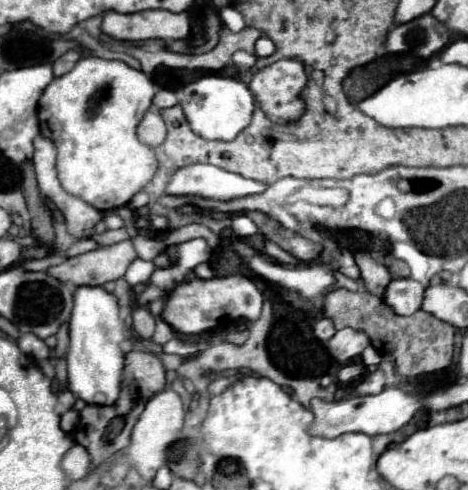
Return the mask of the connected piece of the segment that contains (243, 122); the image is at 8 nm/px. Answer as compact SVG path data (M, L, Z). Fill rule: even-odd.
M203 76L183 88L183 102L181 108L185 118L195 134L207 140L233 140L243 128L249 126L253 110L255 110L255 96L251 94L249 86L235 78L225 76Z

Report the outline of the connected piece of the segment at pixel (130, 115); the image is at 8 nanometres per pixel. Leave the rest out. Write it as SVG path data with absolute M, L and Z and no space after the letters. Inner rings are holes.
M83 56L71 72L53 78L39 100L41 136L49 138L57 148L59 182L69 194L83 198L97 210L111 210L125 206L151 182L157 172L157 160L153 150L137 140L137 124L149 110L155 92L155 84L141 70L129 68L119 60L103 60L95 56Z

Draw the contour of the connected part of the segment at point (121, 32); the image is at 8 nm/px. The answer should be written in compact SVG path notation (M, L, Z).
M145 10L135 14L107 12L103 16L101 30L117 40L181 40L191 32L190 12L169 12L169 10Z

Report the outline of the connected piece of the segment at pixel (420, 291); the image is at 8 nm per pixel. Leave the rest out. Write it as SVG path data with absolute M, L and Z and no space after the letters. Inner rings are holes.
M393 278L387 284L387 290L383 294L383 302L395 312L395 314L413 314L421 308L421 300L425 294L425 286L409 280L409 278Z

